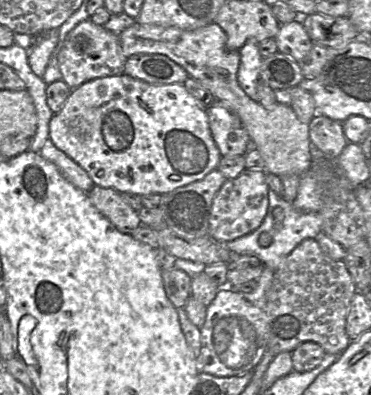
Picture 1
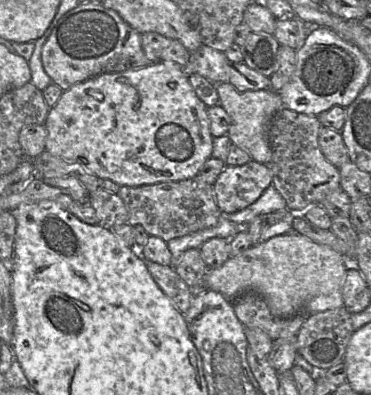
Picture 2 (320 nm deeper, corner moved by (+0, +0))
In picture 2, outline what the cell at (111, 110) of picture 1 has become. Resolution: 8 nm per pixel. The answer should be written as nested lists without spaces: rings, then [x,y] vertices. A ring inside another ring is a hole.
[[[157,61],[142,68],[103,73],[83,82],[76,83],[68,90],[63,91],[57,103],[49,109],[44,126],[47,131],[45,151],[66,161],[78,163],[89,173],[100,179],[115,182],[120,187],[138,187],[193,178],[212,155],[213,136],[210,132],[207,107],[197,97],[192,88],[188,79],[188,70],[172,62]]]

